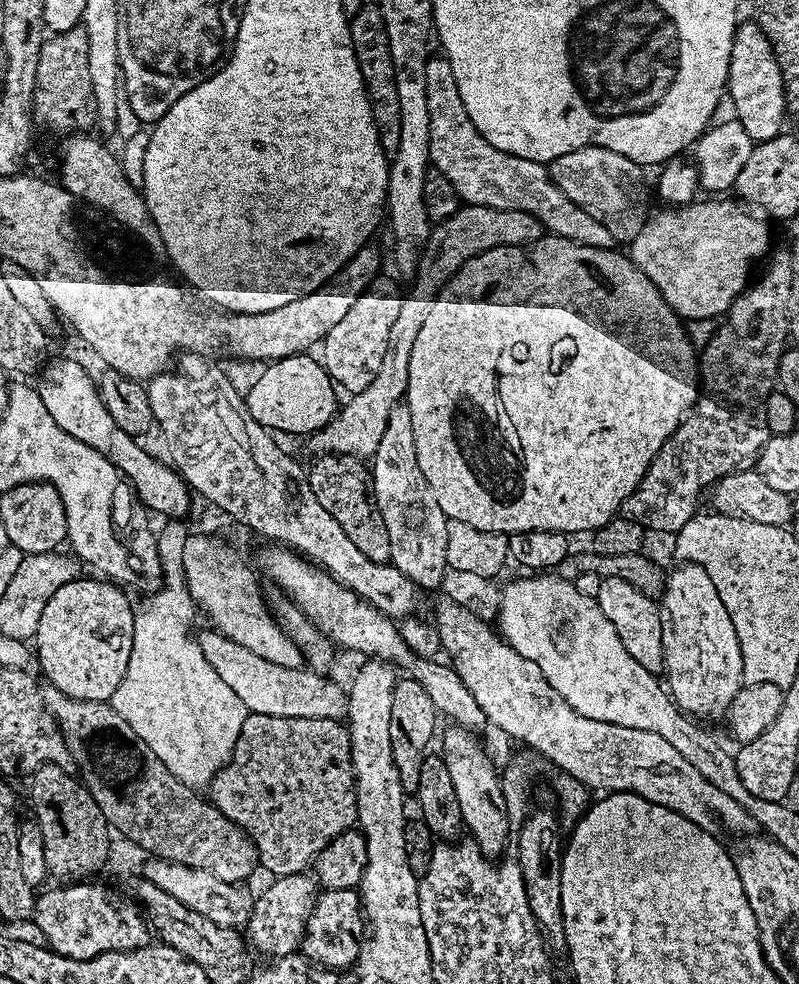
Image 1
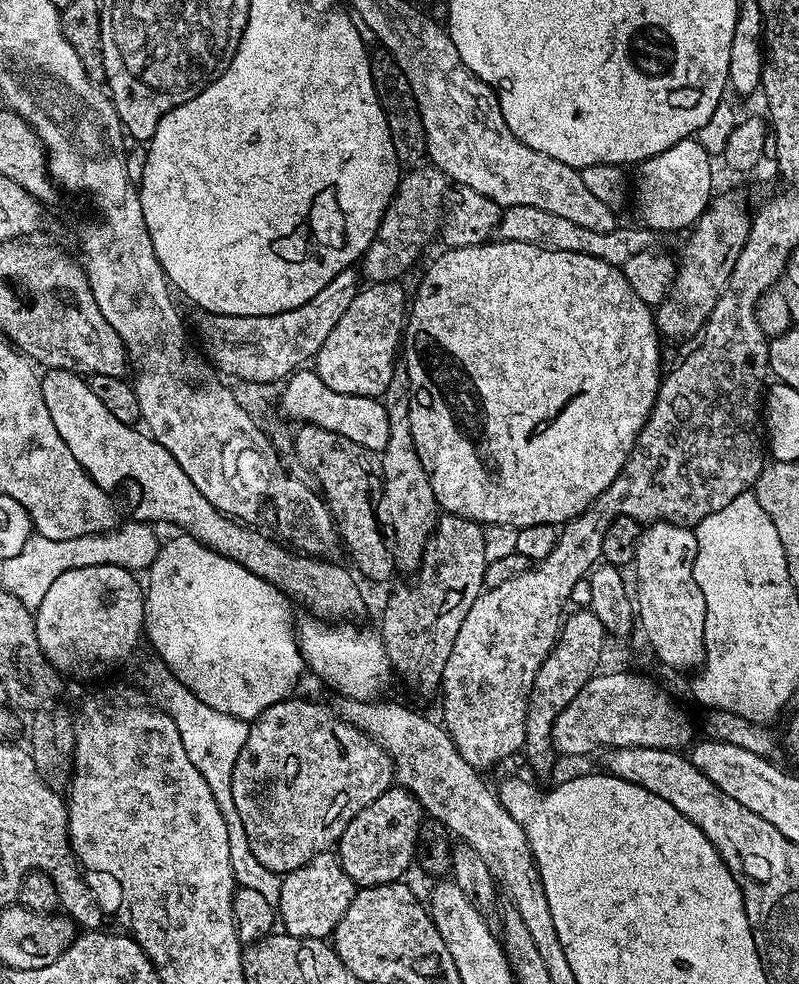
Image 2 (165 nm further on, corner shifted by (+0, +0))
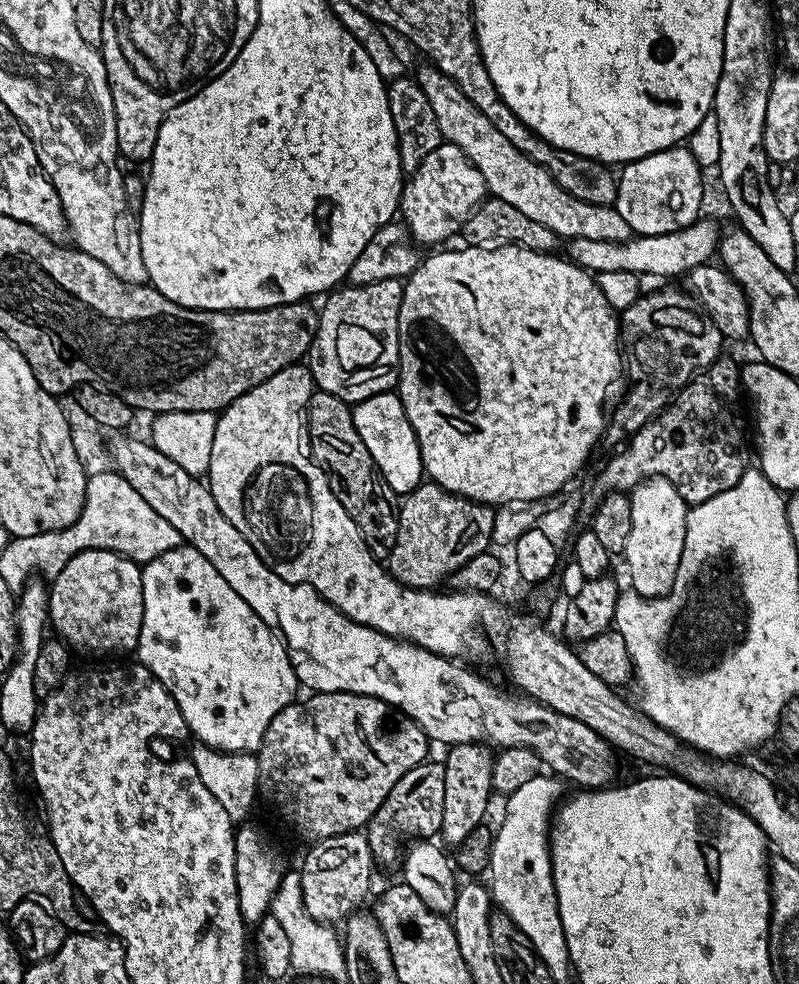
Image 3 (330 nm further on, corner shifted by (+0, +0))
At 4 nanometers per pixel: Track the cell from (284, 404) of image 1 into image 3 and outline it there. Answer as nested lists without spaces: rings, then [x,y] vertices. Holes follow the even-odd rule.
[[[383,392],[374,394],[368,400],[361,400],[352,408],[352,421],[358,430],[358,438],[366,442],[366,450],[370,450],[370,458],[374,458],[390,490],[397,494],[413,492],[421,484],[425,471],[418,438],[410,426],[410,418],[406,418],[406,410],[397,393]]]

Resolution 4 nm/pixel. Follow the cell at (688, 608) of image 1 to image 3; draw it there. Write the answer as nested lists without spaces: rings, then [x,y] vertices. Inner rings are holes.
[[[652,476],[643,480],[631,493],[630,538],[622,559],[628,563],[628,576],[632,579],[631,591],[645,598],[665,596],[674,586],[678,562],[682,562],[682,546],[686,542],[686,518],[689,505],[666,478]]]

